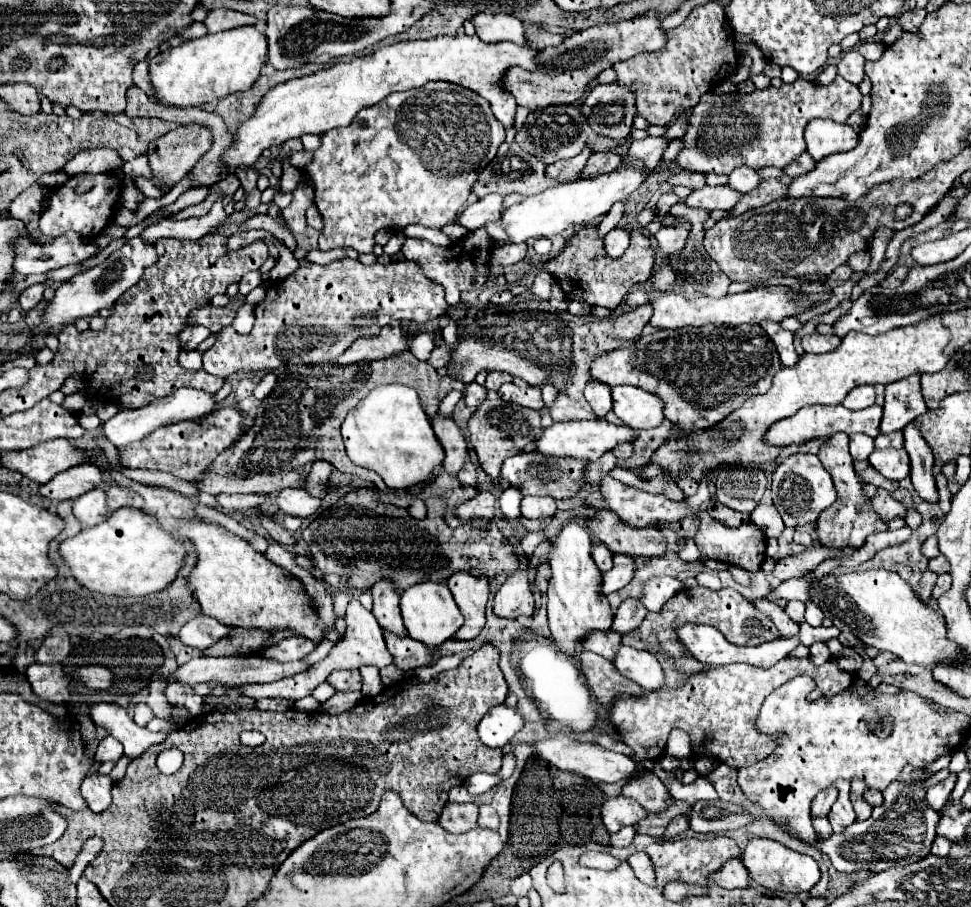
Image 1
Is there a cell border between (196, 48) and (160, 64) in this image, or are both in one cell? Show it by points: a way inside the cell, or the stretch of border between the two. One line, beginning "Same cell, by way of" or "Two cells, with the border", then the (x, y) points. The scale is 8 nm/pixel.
Same cell, by way of (177, 61)

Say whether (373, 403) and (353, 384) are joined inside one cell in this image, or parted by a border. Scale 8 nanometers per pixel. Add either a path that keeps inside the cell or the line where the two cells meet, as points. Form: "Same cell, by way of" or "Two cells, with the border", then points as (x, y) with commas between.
Two cells, with the border (341, 427), (345, 417), (373, 389), (379, 388), (381, 385), (390, 384), (403, 384), (409, 387)

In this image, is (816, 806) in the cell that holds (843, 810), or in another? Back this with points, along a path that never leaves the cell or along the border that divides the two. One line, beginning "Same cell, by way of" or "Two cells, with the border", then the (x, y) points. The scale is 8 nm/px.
Two cells, with the border (826, 816), (829, 814), (833, 803), (838, 799), (838, 789), (833, 786)

